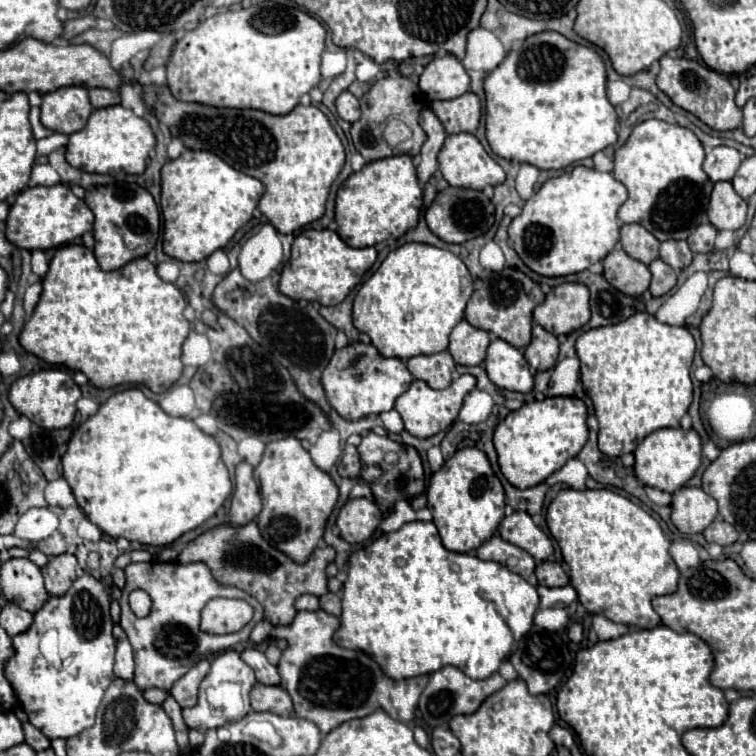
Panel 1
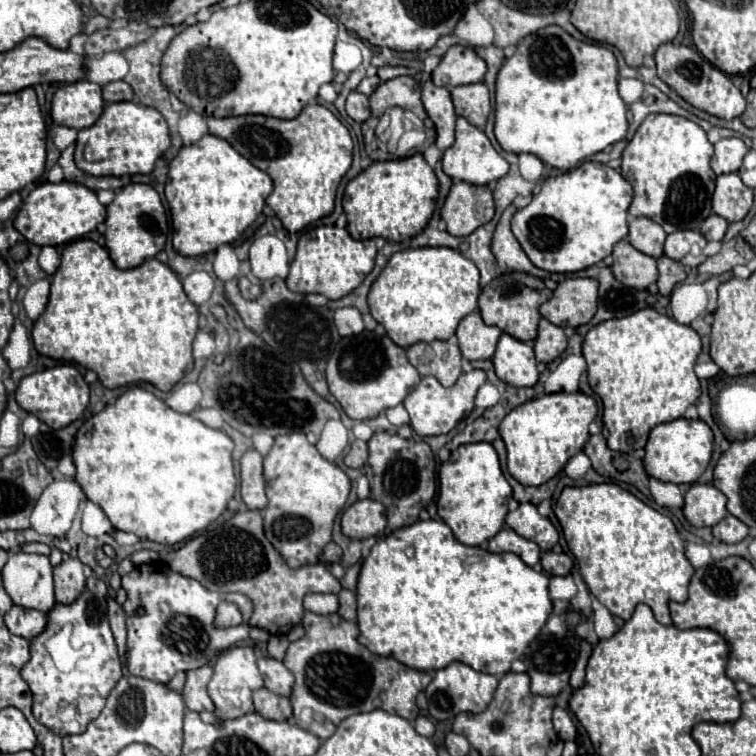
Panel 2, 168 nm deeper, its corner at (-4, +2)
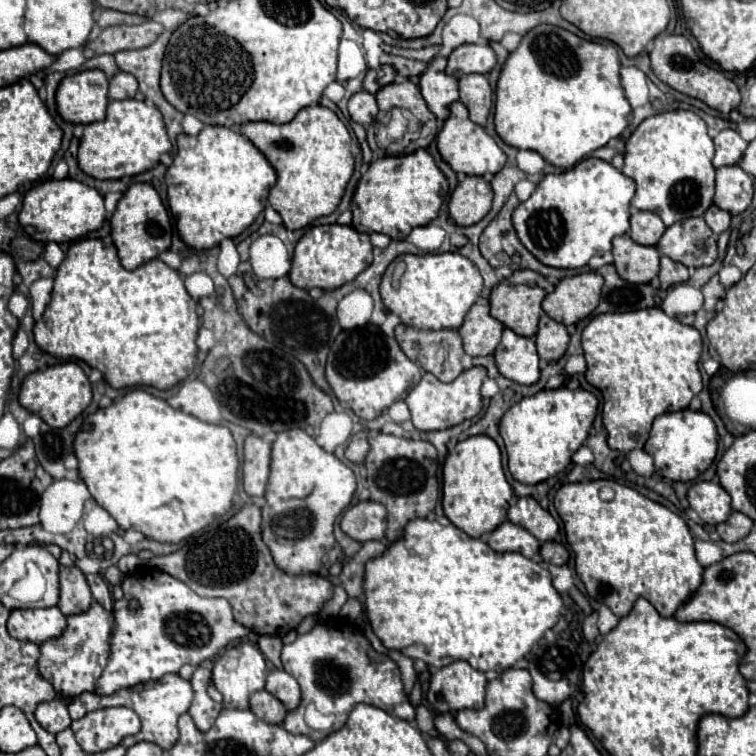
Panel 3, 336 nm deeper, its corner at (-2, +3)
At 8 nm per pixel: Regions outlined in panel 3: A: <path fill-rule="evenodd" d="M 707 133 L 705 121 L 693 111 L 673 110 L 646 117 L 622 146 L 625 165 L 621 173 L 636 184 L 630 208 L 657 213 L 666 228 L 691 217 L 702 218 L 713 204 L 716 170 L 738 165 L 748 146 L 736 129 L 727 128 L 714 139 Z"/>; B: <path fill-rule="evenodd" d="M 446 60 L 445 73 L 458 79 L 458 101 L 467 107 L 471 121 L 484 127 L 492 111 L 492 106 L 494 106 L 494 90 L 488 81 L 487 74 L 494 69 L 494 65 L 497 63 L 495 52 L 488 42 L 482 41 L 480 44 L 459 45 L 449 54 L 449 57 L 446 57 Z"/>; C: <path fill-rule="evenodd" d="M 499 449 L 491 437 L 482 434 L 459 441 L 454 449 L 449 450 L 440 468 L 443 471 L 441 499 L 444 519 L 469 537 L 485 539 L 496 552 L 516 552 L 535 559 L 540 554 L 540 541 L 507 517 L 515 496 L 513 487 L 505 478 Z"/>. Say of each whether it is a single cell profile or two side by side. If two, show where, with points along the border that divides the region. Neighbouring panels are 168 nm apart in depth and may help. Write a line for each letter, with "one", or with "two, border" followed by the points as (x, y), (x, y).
A: two, border (712, 139), (714, 150), (711, 164), (715, 170)
B: two, border (486, 75), (469, 73), (464, 74), (458, 80)
C: two, border (507, 520), (496, 526), (485, 538)

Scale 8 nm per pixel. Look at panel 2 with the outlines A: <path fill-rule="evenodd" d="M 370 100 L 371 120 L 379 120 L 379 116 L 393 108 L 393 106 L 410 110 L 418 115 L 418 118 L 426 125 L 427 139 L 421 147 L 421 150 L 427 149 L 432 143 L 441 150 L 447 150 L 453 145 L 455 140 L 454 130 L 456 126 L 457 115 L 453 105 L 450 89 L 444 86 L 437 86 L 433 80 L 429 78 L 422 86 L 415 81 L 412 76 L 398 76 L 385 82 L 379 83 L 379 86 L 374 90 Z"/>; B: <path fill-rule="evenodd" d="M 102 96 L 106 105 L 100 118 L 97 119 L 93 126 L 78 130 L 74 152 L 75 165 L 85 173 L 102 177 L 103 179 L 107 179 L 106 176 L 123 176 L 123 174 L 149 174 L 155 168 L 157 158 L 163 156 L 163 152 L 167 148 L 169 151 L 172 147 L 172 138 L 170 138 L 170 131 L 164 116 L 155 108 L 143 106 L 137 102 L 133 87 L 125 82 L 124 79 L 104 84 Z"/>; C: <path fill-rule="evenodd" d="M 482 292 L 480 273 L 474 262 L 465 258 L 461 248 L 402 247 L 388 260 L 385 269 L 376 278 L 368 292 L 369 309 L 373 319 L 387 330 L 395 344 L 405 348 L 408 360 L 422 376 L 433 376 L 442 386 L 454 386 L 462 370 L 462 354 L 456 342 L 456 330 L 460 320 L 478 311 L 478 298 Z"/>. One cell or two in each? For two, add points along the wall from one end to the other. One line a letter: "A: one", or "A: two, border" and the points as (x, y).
A: two, border (421, 86), (422, 105), (435, 130), (434, 142)
B: two, border (134, 100), (120, 101), (106, 103)
C: two, border (454, 340), (433, 339), (431, 341), (416, 341), (404, 347)

